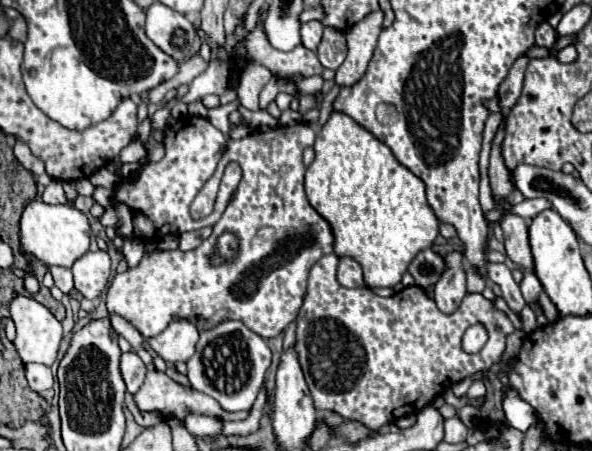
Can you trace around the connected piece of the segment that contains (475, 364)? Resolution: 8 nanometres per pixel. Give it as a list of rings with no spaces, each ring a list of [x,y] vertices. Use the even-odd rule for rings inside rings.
[[[326,254],[326,256],[322,256],[322,258],[312,266],[310,276],[308,276],[308,292],[306,292],[306,296],[304,296],[302,310],[300,310],[300,314],[298,314],[298,318],[296,318],[296,346],[294,346],[294,348],[296,348],[296,354],[298,354],[300,366],[302,366],[302,370],[304,370],[304,378],[306,378],[308,390],[310,390],[310,394],[312,394],[312,398],[314,398],[314,406],[316,406],[318,410],[332,410],[332,412],[342,414],[344,418],[358,420],[358,422],[366,424],[366,426],[372,428],[372,430],[382,428],[384,424],[396,422],[398,418],[414,416],[416,412],[420,412],[420,408],[426,408],[428,404],[432,404],[438,394],[442,396],[444,390],[450,388],[452,384],[458,384],[460,380],[464,380],[464,378],[468,378],[468,376],[472,376],[472,374],[476,374],[476,372],[482,372],[482,370],[490,368],[492,364],[496,364],[496,362],[500,360],[502,352],[504,352],[506,336],[514,332],[514,326],[512,326],[510,318],[508,318],[504,312],[494,310],[492,302],[486,300],[482,294],[466,294],[464,300],[462,300],[462,304],[460,304],[460,308],[458,308],[456,312],[452,312],[450,316],[446,316],[446,314],[442,314],[442,312],[436,308],[434,300],[428,298],[426,292],[424,292],[422,288],[418,288],[418,286],[410,286],[410,288],[404,288],[404,290],[396,292],[396,294],[390,296],[390,298],[382,298],[382,296],[374,294],[370,288],[344,288],[344,286],[340,286],[340,284],[336,282],[336,268],[338,268],[338,256],[336,256],[336,254]],[[476,322],[480,322],[480,324],[486,326],[490,338],[488,338],[488,342],[484,344],[484,348],[482,348],[478,354],[466,354],[466,352],[462,350],[462,334],[466,332],[468,326],[472,326],[472,324],[476,324]]]

